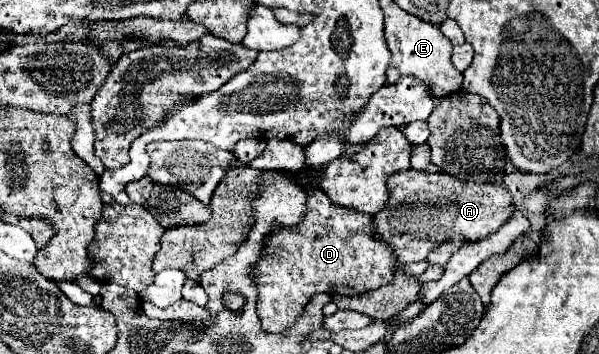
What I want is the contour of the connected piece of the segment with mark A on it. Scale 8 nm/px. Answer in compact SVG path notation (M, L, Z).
M399 171L387 179L387 189L387 207L373 217L375 237L391 245L395 261L401 265L427 259L429 251L455 233L461 233L469 241L479 241L497 231L515 209L513 195L505 185L459 181L447 173Z

